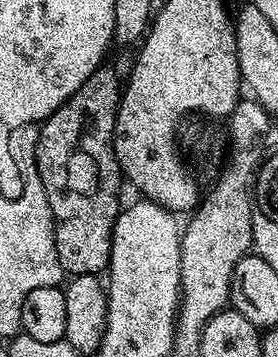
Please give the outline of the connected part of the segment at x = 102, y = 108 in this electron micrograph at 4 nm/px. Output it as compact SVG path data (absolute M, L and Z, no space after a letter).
M104 65L94 71L49 118L38 128L39 140L35 143L34 170L39 172L45 197L49 201L51 216L55 218L55 248L64 272L68 276L99 275L108 270L111 262L111 238L115 228L115 218L119 216L119 183L121 172L115 156L115 118L119 112L121 79L110 66Z

